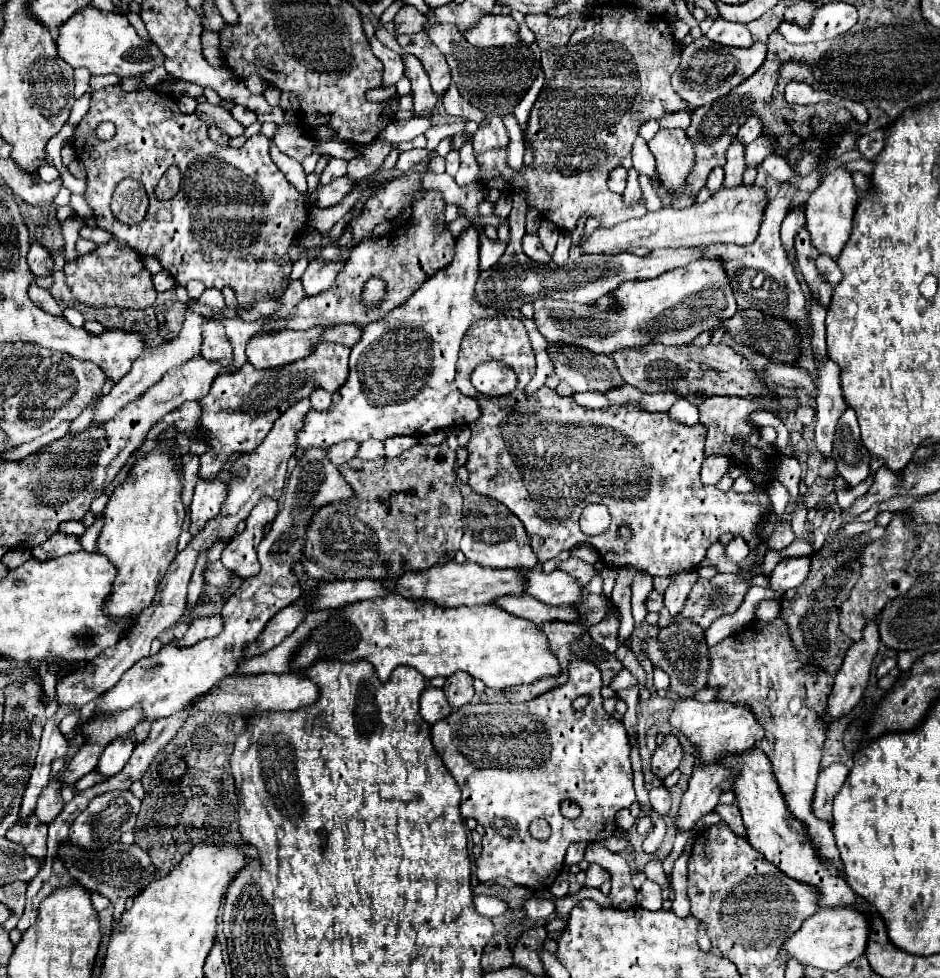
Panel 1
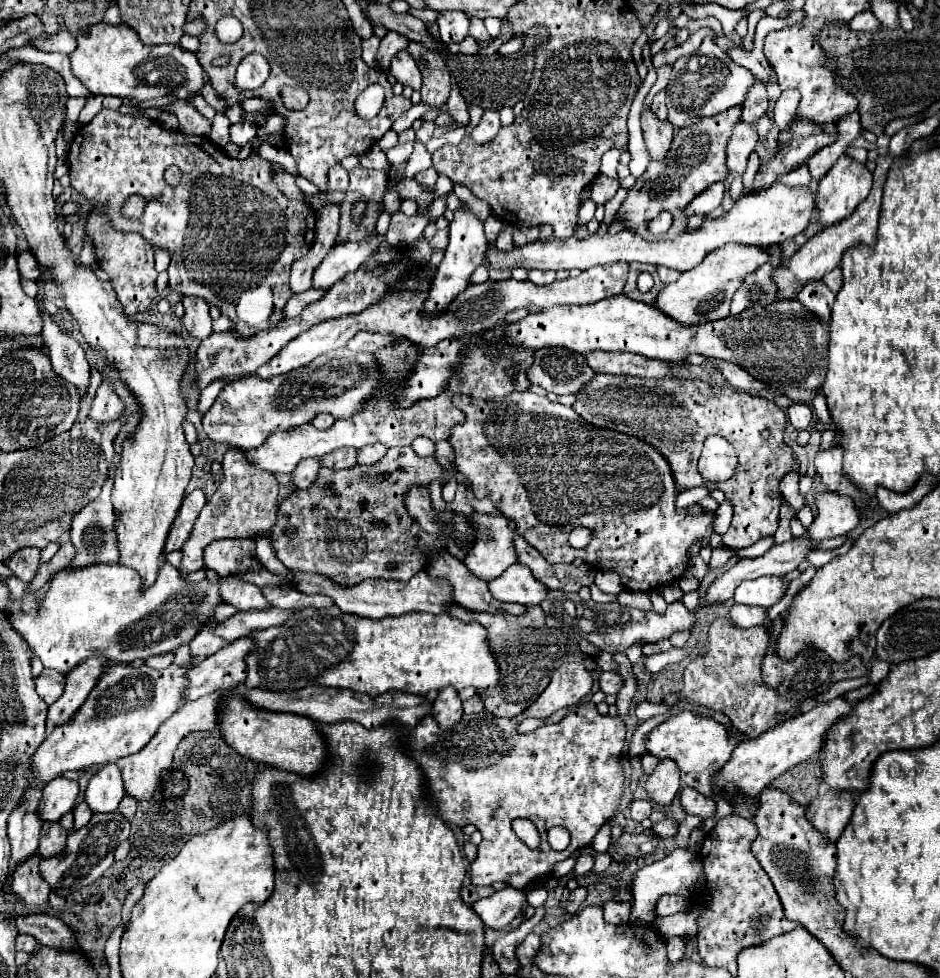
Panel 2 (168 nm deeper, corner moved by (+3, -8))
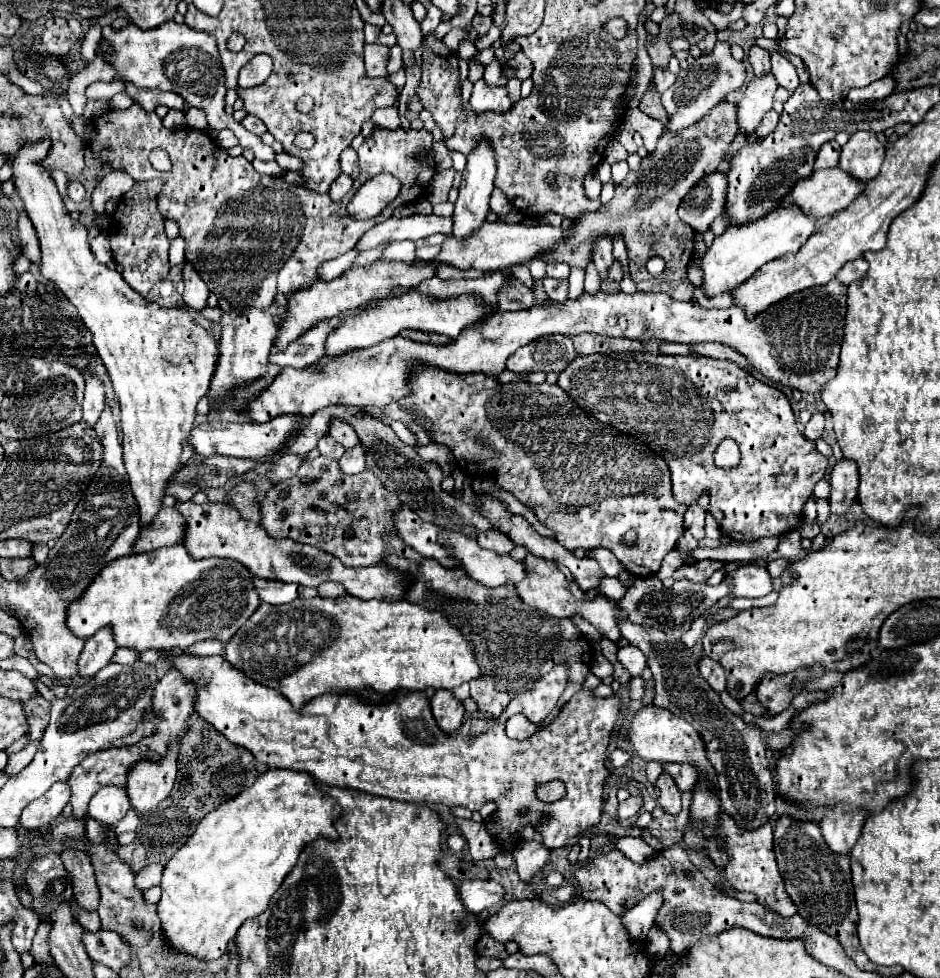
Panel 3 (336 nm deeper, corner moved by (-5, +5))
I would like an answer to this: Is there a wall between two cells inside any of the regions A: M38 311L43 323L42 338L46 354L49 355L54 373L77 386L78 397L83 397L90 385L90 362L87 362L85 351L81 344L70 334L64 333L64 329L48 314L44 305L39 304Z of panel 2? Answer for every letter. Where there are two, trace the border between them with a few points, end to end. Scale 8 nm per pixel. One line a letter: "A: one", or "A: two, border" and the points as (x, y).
A: one

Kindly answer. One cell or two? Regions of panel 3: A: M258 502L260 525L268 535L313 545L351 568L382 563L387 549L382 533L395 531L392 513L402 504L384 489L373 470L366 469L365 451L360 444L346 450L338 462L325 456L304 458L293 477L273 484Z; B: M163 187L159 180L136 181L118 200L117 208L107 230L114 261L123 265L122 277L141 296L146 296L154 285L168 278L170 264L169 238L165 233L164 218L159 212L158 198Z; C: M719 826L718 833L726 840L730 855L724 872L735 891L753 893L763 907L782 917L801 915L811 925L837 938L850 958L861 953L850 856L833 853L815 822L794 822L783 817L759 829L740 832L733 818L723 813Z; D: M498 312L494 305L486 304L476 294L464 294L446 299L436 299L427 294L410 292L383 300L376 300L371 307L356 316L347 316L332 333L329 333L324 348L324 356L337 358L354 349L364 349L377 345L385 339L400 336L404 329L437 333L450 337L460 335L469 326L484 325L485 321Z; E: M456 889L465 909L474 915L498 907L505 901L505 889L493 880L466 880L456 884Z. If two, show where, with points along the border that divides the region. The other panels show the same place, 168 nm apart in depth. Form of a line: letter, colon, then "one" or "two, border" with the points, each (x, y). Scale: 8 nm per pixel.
A: two, border (338, 462), (337, 465), (347, 474), (361, 472), (365, 467)
B: one
C: two, border (773, 823), (773, 851), (777, 870), (783, 881), (785, 892), (798, 913)
D: one
E: one

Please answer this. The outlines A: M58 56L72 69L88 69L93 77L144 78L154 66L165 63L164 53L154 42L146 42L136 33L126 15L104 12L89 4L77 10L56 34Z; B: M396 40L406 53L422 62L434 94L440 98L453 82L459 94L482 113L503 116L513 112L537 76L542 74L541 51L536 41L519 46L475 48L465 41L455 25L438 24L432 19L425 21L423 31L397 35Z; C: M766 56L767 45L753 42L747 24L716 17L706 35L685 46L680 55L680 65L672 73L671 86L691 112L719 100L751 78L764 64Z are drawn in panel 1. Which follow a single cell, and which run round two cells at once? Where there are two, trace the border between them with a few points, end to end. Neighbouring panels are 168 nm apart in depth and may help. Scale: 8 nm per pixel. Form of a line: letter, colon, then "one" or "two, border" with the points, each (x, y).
A: one
B: two, border (423, 30), (444, 57), (450, 70), (450, 79), (452, 81)
C: two, border (704, 35), (713, 41), (735, 47), (747, 48), (754, 42)

